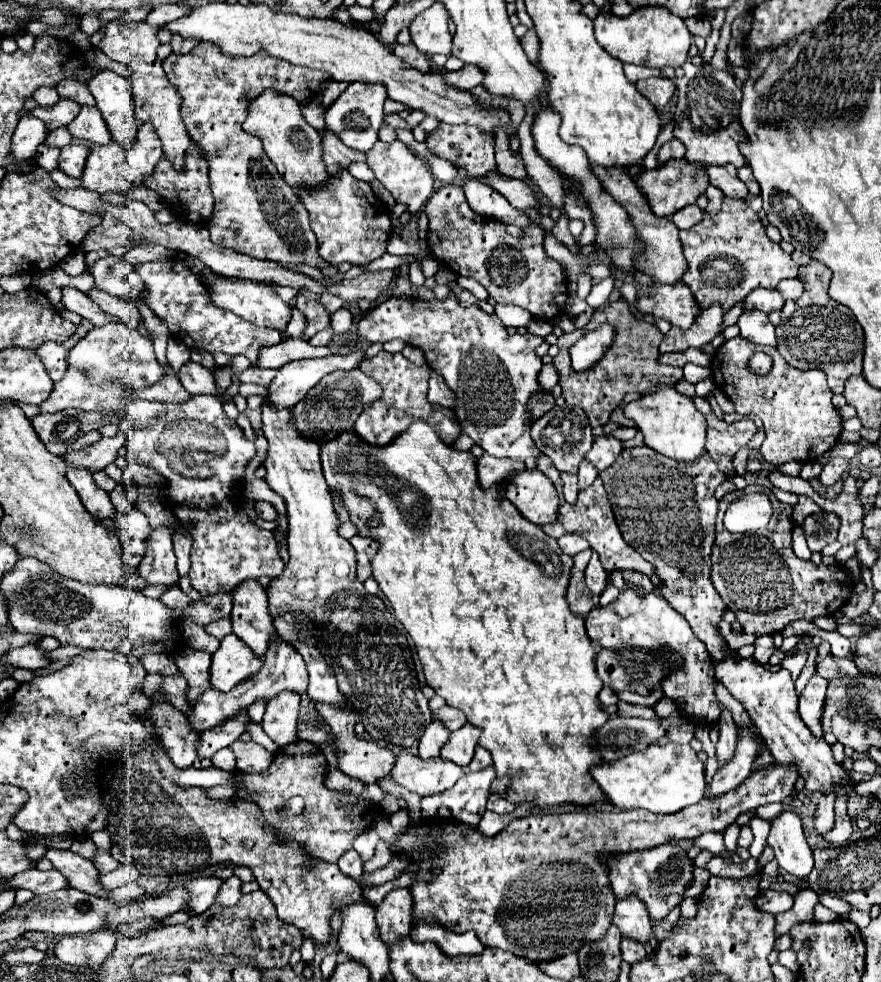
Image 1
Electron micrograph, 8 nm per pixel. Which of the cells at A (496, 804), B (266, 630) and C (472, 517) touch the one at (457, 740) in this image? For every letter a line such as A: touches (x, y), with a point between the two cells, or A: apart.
A: apart
B: apart
C: touches (478, 729)

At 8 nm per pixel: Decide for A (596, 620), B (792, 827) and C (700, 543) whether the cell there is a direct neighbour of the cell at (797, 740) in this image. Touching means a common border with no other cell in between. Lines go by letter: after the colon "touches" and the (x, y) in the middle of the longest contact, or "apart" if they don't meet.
A: touches (714, 672)
B: apart
C: touches (726, 658)

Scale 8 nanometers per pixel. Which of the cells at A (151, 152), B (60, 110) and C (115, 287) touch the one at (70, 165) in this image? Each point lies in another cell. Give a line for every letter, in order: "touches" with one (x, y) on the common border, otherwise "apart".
A: touches (85, 162)
B: apart
C: apart

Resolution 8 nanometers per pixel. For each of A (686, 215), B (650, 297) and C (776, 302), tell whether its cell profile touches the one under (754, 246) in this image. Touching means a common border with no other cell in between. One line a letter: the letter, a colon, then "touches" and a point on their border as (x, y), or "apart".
A: touches (694, 224)
B: touches (692, 293)
C: touches (756, 288)

